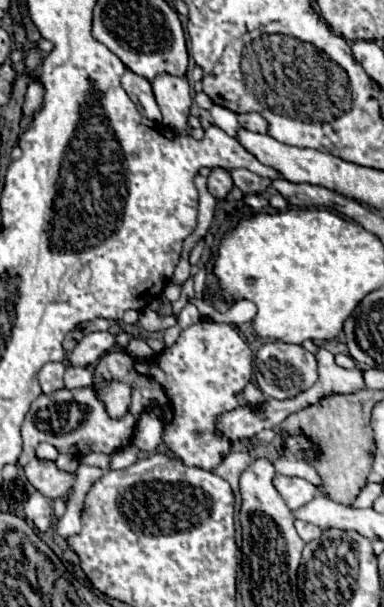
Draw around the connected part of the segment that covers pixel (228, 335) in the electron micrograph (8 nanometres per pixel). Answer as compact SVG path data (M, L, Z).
M200 320L198 324L182 330L178 342L164 350L166 358L176 358L178 374L184 374L186 388L186 452L178 458L186 466L214 470L228 450L228 442L214 434L214 420L218 414L244 406L240 392L252 378L252 350L238 336L230 324Z

